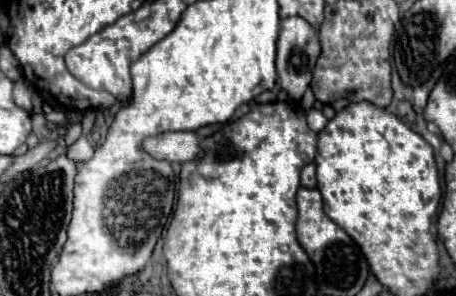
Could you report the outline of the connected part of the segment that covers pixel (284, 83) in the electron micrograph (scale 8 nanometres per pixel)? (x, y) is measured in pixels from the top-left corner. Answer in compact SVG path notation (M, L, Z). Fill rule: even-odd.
M287 17L281 21L281 31L277 39L277 73L281 87L289 93L291 101L301 101L305 89L311 83L311 73L319 57L319 39L317 31L301 17Z

